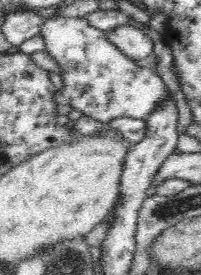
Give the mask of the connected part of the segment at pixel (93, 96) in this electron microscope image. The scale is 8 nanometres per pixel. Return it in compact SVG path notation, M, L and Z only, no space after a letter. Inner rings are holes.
M50 17L42 23L45 50L61 68L63 87L57 89L55 103L72 106L94 120L107 123L120 117L145 119L170 94L151 66L137 66L112 44L107 33L98 30L82 17Z

